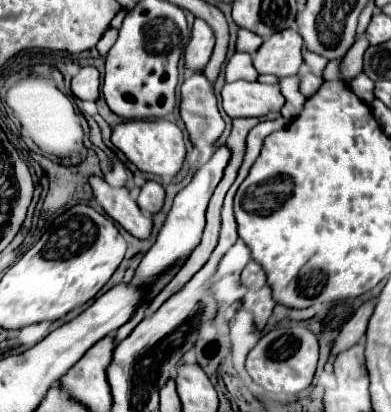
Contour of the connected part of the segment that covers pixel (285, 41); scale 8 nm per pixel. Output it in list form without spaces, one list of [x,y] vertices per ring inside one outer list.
[[[284,29],[262,43],[254,55],[254,67],[258,73],[272,73],[276,77],[296,75],[302,65],[302,51],[304,43],[300,33]]]

